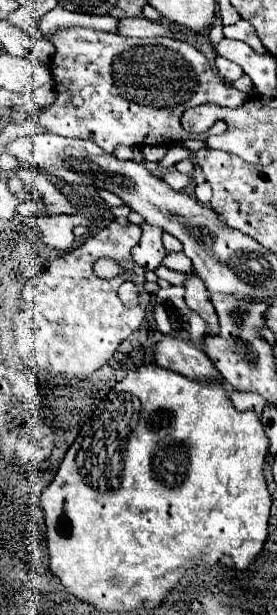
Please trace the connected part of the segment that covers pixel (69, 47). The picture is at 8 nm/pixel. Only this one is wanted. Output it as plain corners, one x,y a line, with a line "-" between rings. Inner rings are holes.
61,29
53,35
55,55
51,61
51,73
57,87
57,99
45,107
37,119
47,133
63,137
79,137
95,141
103,151
113,153
115,147
145,147
145,145
173,145
171,141
193,139
181,127
181,115
189,107
197,107
205,101
213,101
223,107
241,107
249,95
237,91
231,83
225,83
221,75
209,65
207,57
193,45
169,37
157,39
133,39
117,33
99,33
91,29

